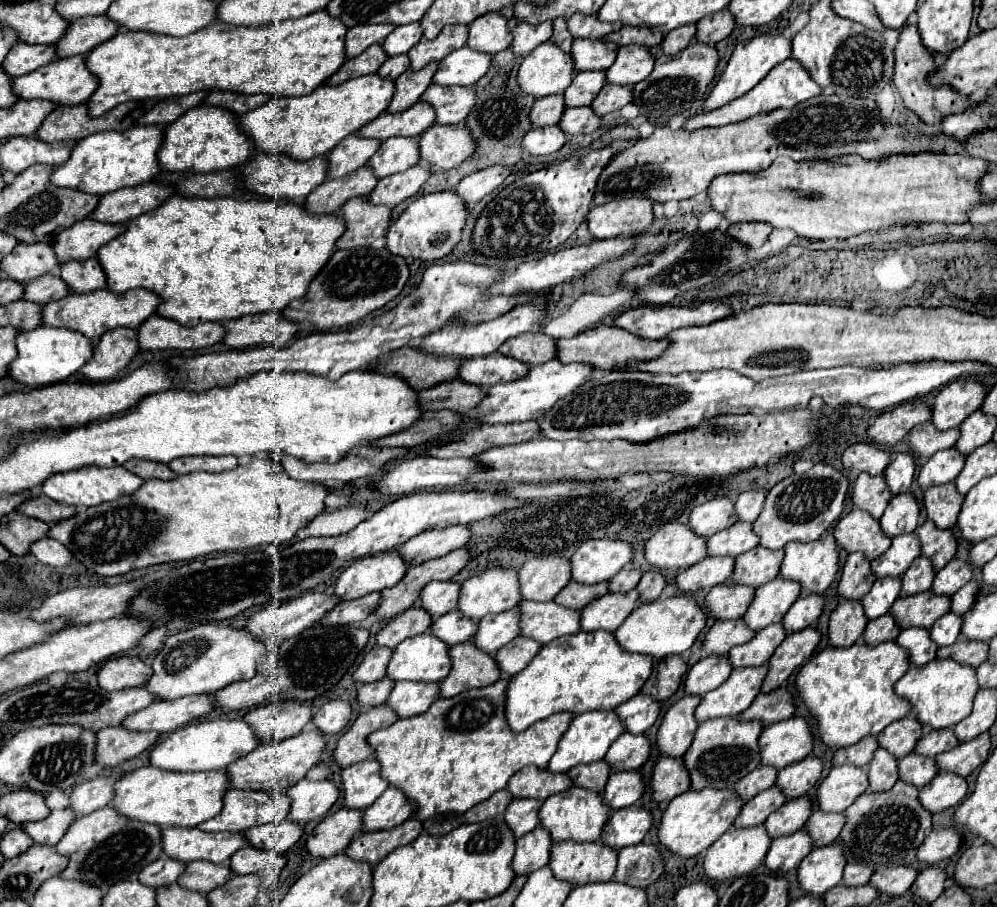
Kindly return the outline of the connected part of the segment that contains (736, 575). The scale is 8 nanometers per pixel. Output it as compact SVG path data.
M755 547L735 557L733 575L729 581L737 585L761 587L779 575L781 559L783 551L769 551L765 547Z

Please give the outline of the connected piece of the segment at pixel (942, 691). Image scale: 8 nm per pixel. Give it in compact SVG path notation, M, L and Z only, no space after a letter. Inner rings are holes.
M933 659L925 667L909 667L895 683L895 693L911 703L917 721L925 729L947 729L971 713L973 697L979 691L975 669L955 663L953 659Z

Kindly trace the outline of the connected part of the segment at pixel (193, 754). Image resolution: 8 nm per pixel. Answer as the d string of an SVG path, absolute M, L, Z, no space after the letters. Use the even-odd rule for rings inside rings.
M207 719L199 723L189 723L181 729L175 729L171 737L159 741L149 753L149 763L153 767L191 773L191 771L217 771L225 769L229 763L251 753L257 747L257 737L253 729L243 719Z

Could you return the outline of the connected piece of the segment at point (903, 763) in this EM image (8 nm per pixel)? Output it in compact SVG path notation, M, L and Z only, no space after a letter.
M911 753L909 757L903 757L899 761L897 769L899 769L899 781L909 783L913 787L927 785L939 773L937 765L931 757L923 757L923 755L915 755L915 753Z

